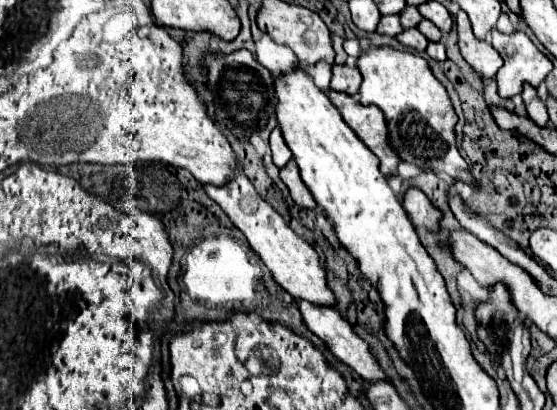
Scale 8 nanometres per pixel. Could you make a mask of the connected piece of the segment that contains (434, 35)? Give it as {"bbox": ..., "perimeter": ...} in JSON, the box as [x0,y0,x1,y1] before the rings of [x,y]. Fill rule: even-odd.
{"bbox":[418,19,442,41],"perimeter":[[[424,19],[424,21],[418,25],[418,31],[424,33],[426,39],[430,39],[430,41],[440,41],[440,37],[442,37],[440,29],[436,29],[436,25],[432,25],[428,19]]]}

